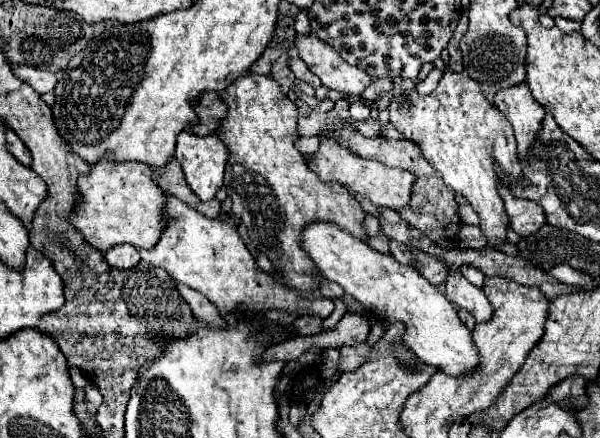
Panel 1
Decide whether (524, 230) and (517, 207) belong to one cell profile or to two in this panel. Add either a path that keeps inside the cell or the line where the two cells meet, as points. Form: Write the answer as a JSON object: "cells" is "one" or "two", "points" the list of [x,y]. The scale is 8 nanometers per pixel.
{"cells":"one","points":[[518,228],[527,213]]}

